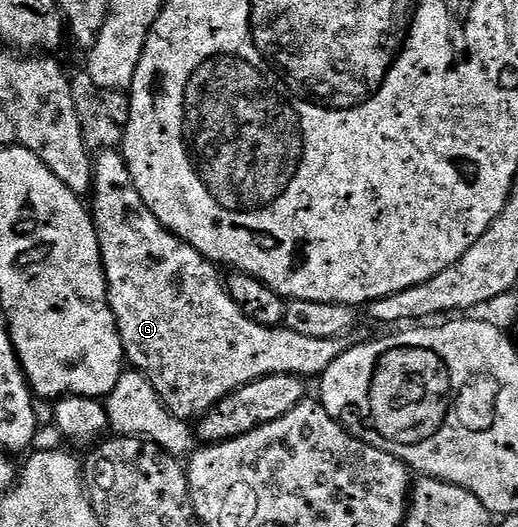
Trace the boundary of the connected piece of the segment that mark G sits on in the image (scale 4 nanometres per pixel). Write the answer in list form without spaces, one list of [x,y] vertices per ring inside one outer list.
[[[110,150],[100,153],[96,157],[93,166],[92,198],[91,215],[93,217],[93,225],[97,231],[99,250],[101,251],[101,267],[105,270],[105,286],[109,290],[109,305],[113,311],[113,317],[117,319],[117,332],[121,335],[121,351],[124,359],[128,363],[130,360],[133,363],[130,365],[148,378],[151,386],[157,391],[157,397],[163,401],[166,410],[173,416],[178,416],[179,419],[186,422],[196,421],[204,416],[209,409],[216,408],[217,403],[225,396],[230,396],[232,392],[247,386],[251,382],[262,380],[264,376],[299,376],[302,378],[313,376],[313,378],[319,378],[325,373],[327,366],[331,366],[331,362],[335,362],[335,358],[342,356],[351,347],[350,341],[340,336],[311,338],[306,335],[297,334],[284,326],[269,327],[267,325],[260,325],[259,322],[253,321],[243,310],[239,310],[239,306],[235,306],[235,302],[231,299],[229,293],[226,292],[222,277],[217,277],[218,269],[213,261],[205,259],[191,245],[180,240],[169,229],[163,227],[155,218],[155,214],[151,214],[151,210],[143,202],[143,198],[139,198],[139,190],[135,190],[135,182],[131,178],[127,162],[120,151]]]

